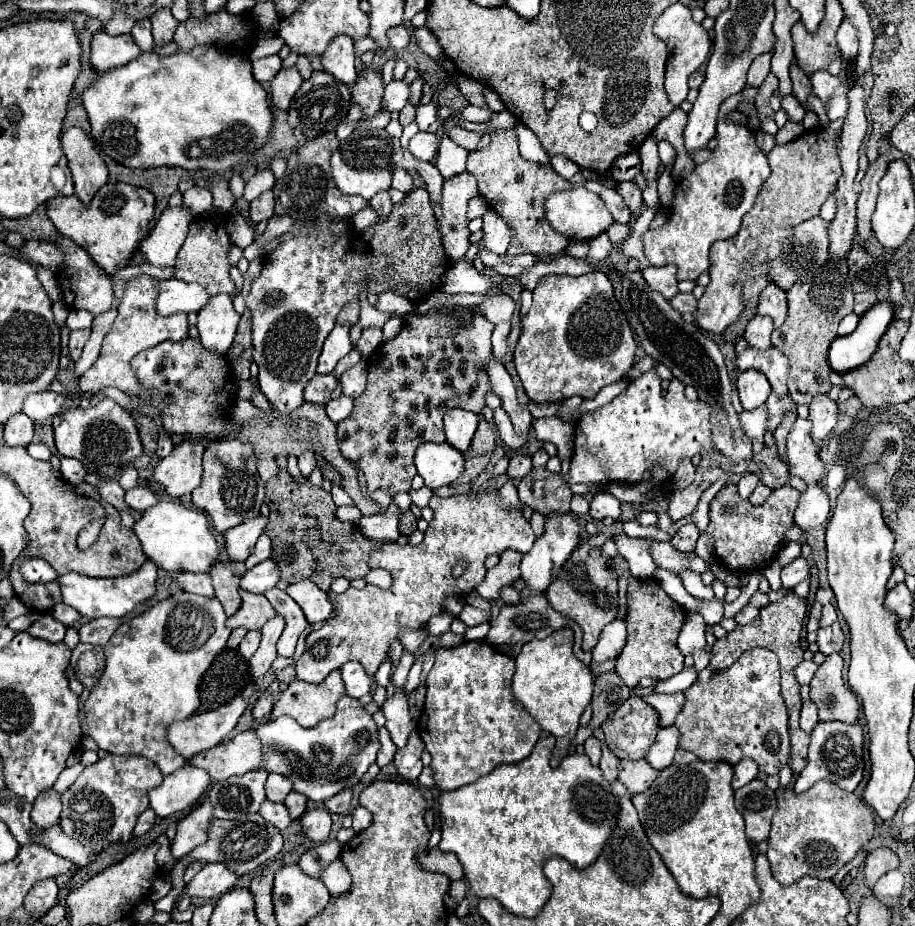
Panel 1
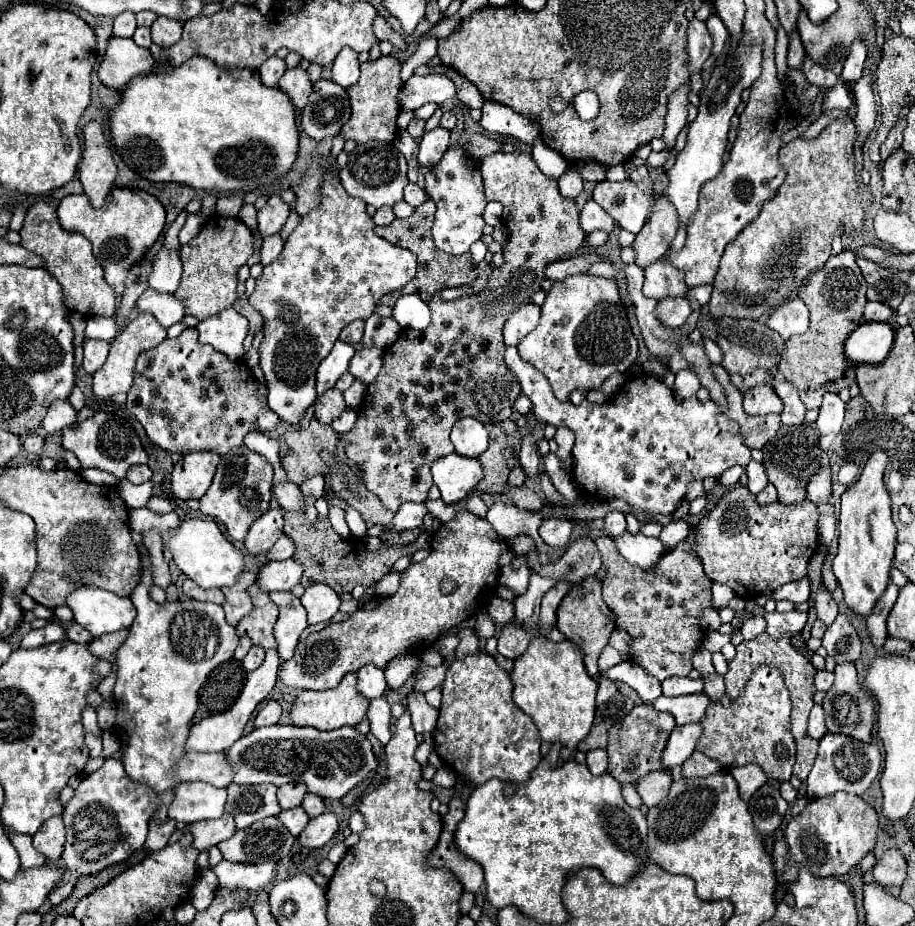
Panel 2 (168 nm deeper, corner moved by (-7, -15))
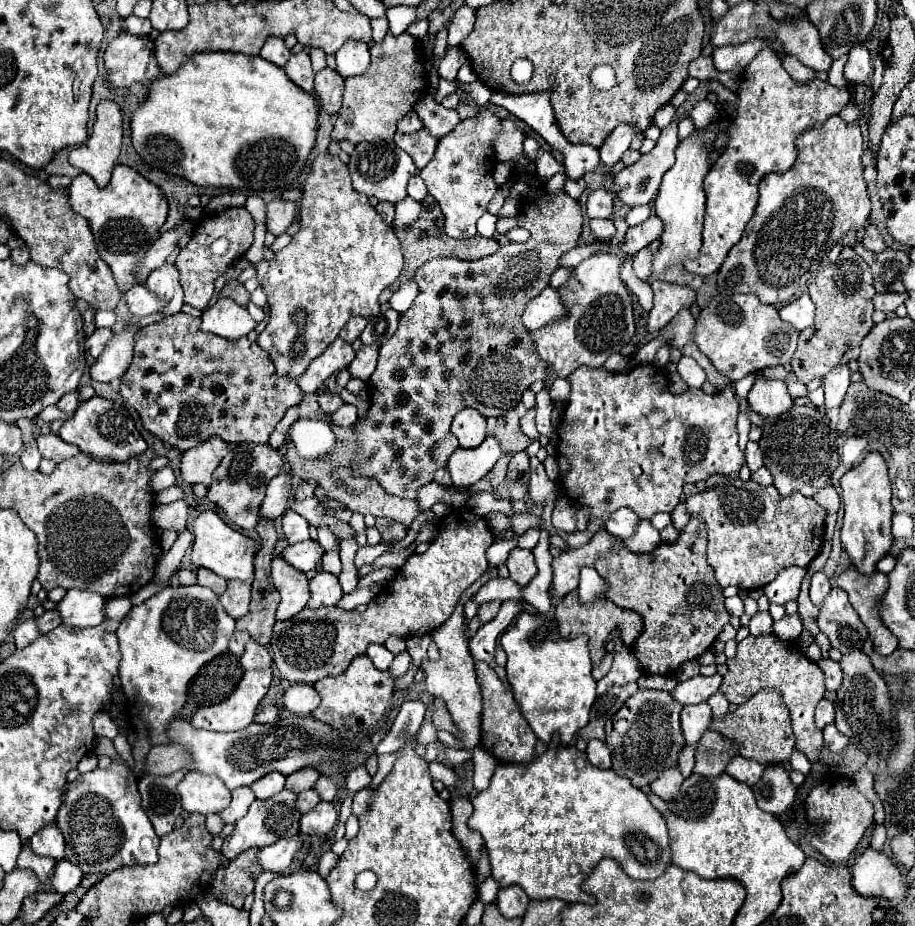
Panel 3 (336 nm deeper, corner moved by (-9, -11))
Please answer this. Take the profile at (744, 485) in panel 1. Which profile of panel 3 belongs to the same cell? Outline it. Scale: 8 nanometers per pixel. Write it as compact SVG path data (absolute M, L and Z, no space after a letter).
M748 443L748 447L746 447L746 465L750 467L750 471L752 473L756 473L760 467L764 467L764 461L762 461L762 451L760 451L760 447L756 445L756 443Z

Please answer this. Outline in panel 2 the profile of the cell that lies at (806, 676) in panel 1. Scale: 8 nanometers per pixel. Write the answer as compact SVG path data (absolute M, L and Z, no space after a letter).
M822 669L822 671L818 671L816 677L814 677L814 685L816 685L818 691L828 691L828 689L832 687L832 683L834 683L834 673L832 673L832 671Z

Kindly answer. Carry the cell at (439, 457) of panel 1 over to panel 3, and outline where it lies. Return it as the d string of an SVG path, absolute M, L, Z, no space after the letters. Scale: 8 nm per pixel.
M486 437L482 445L474 449L458 447L448 459L448 473L452 477L452 485L456 489L468 489L476 481L480 481L500 457L500 445L494 437Z

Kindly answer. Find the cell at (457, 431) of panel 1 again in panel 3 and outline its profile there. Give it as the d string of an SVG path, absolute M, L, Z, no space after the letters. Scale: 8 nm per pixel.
M462 409L452 421L452 433L460 441L460 447L478 447L488 435L486 419L476 409Z

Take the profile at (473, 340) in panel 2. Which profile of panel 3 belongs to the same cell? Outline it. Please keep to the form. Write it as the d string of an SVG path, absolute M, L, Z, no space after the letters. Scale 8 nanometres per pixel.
M520 155L516 157L516 161L510 161L508 167L516 173L516 181L522 181L528 185L528 195L524 195L524 209L520 211L520 217L518 217L518 227L524 227L530 231L530 239L524 241L524 243L508 243L504 247L500 247L494 255L490 257L484 257L484 259L478 259L478 261L462 261L462 259L430 259L426 261L418 271L416 271L416 277L414 277L414 283L418 285L420 293L414 301L414 305L400 315L400 325L396 329L396 333L380 347L380 357L378 357L378 365L376 365L376 371L374 375L370 377L368 381L368 395L370 395L370 411L366 415L366 419L358 421L352 429L356 433L356 455L354 455L354 461L352 461L352 473L358 475L358 477L372 477L376 479L382 489L390 495L396 495L396 497L404 497L404 499L414 499L418 487L424 487L426 483L432 481L434 477L434 471L438 467L444 467L448 457L456 451L456 437L452 435L450 431L450 425L452 425L452 419L458 411L466 409L466 407L472 407L476 411L480 411L484 417L500 417L504 415L506 411L514 409L520 399L522 399L522 391L528 389L534 381L538 379L546 379L546 363L542 363L534 351L534 345L530 343L530 333L522 327L522 311L526 307L526 303L530 299L534 299L536 295L542 293L542 289L548 285L548 279L550 275L556 271L558 267L558 259L562 253L570 251L572 247L576 247L576 241L582 233L582 213L580 213L580 207L576 203L576 199L572 199L570 195L566 195L564 191L558 191L558 193L552 193L552 191L546 191L546 187L540 183L540 177L536 173L536 165L530 157L526 155Z

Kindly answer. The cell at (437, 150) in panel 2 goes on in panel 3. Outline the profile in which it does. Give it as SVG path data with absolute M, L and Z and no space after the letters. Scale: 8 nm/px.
M430 95L422 97L416 103L414 111L418 113L422 125L428 129L428 133L434 139L442 139L444 135L448 135L460 123L460 117L458 117L458 113L454 109L444 109Z

